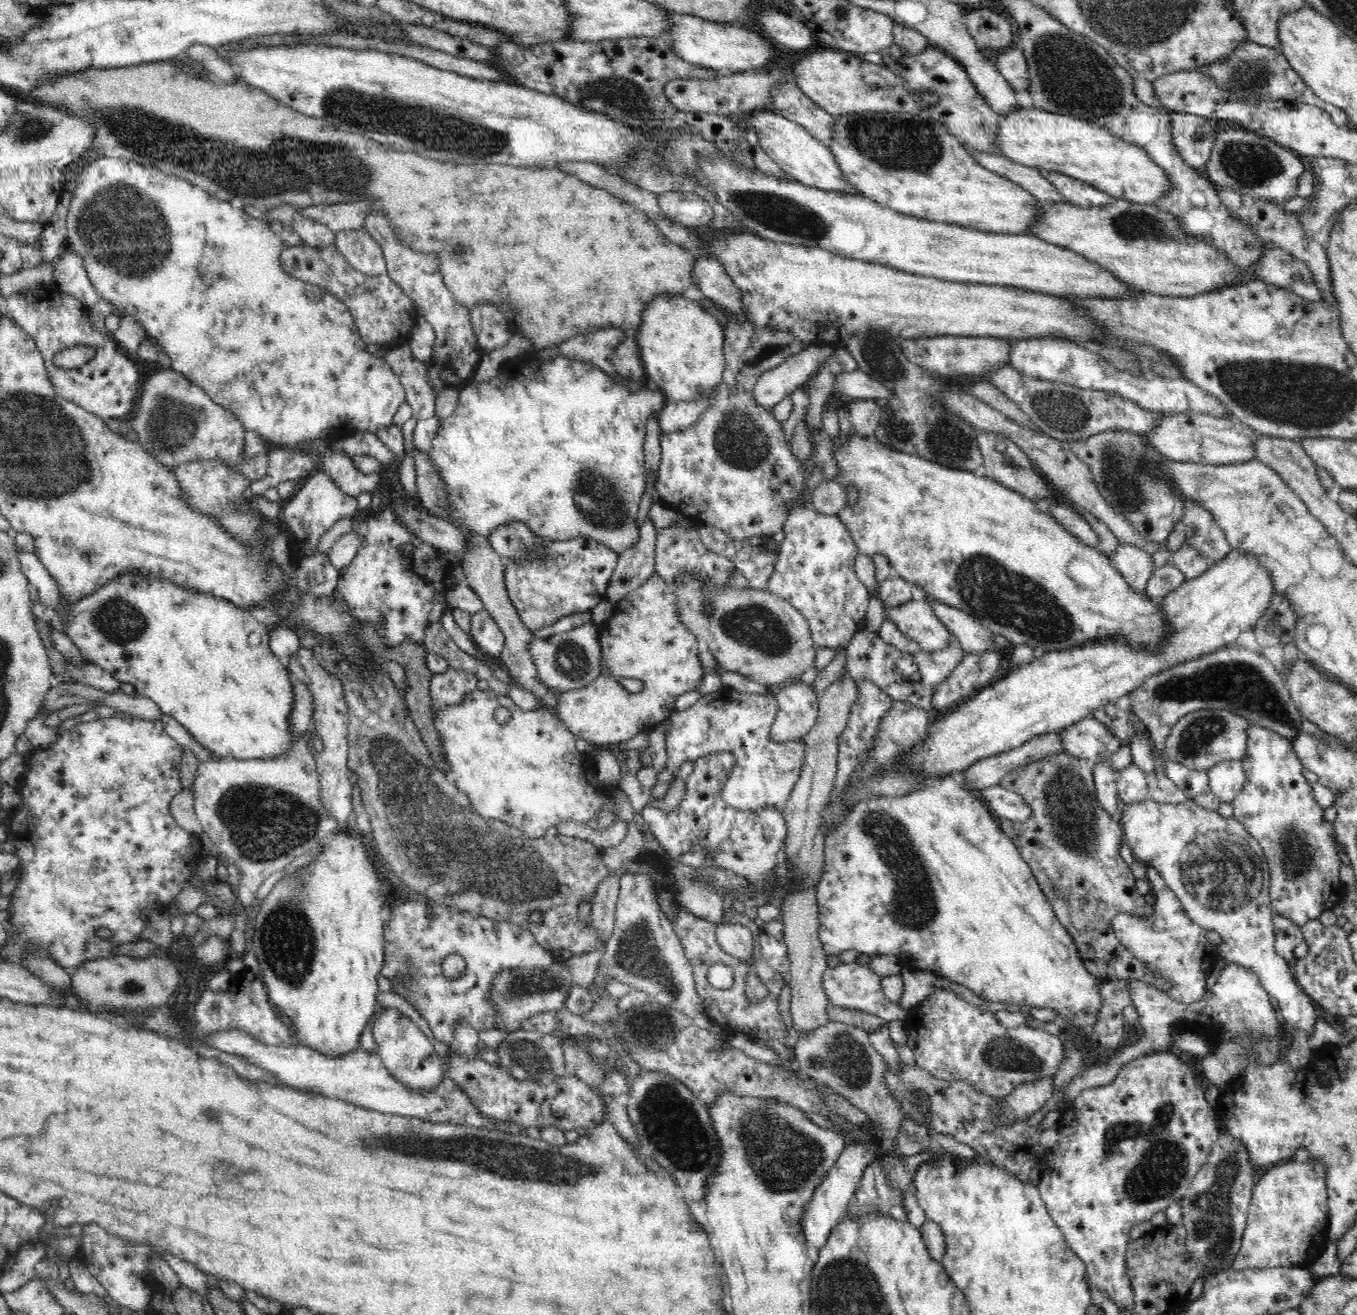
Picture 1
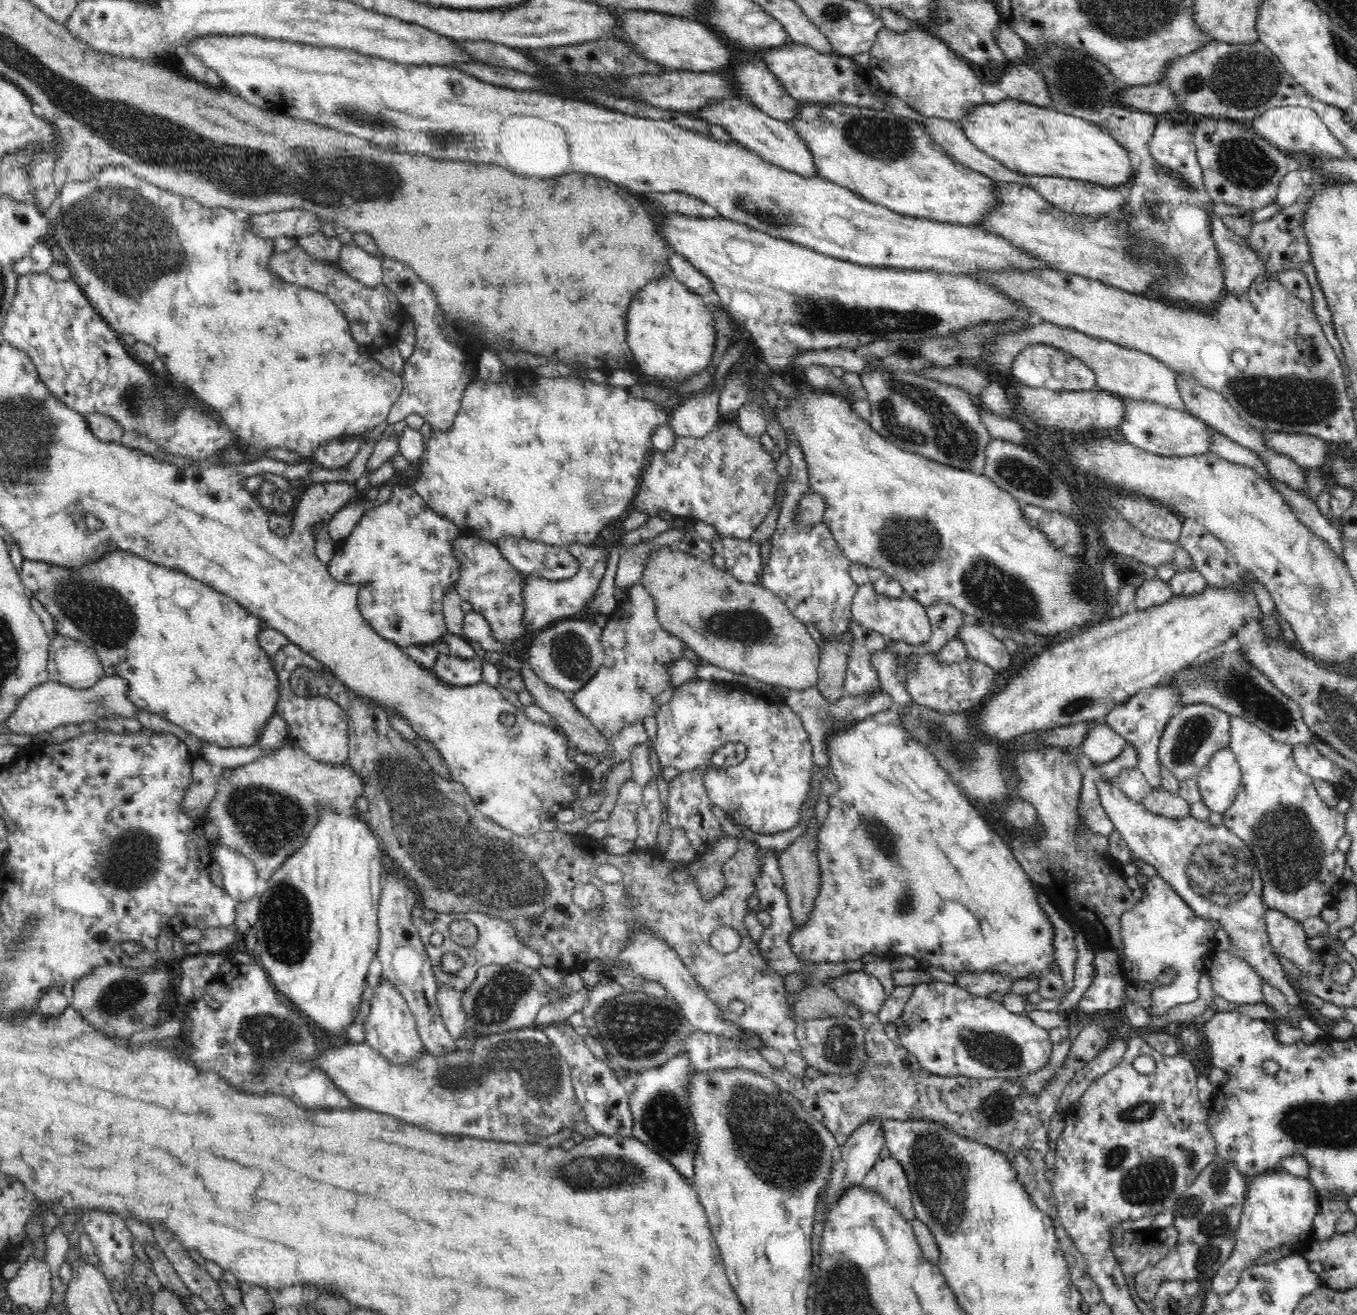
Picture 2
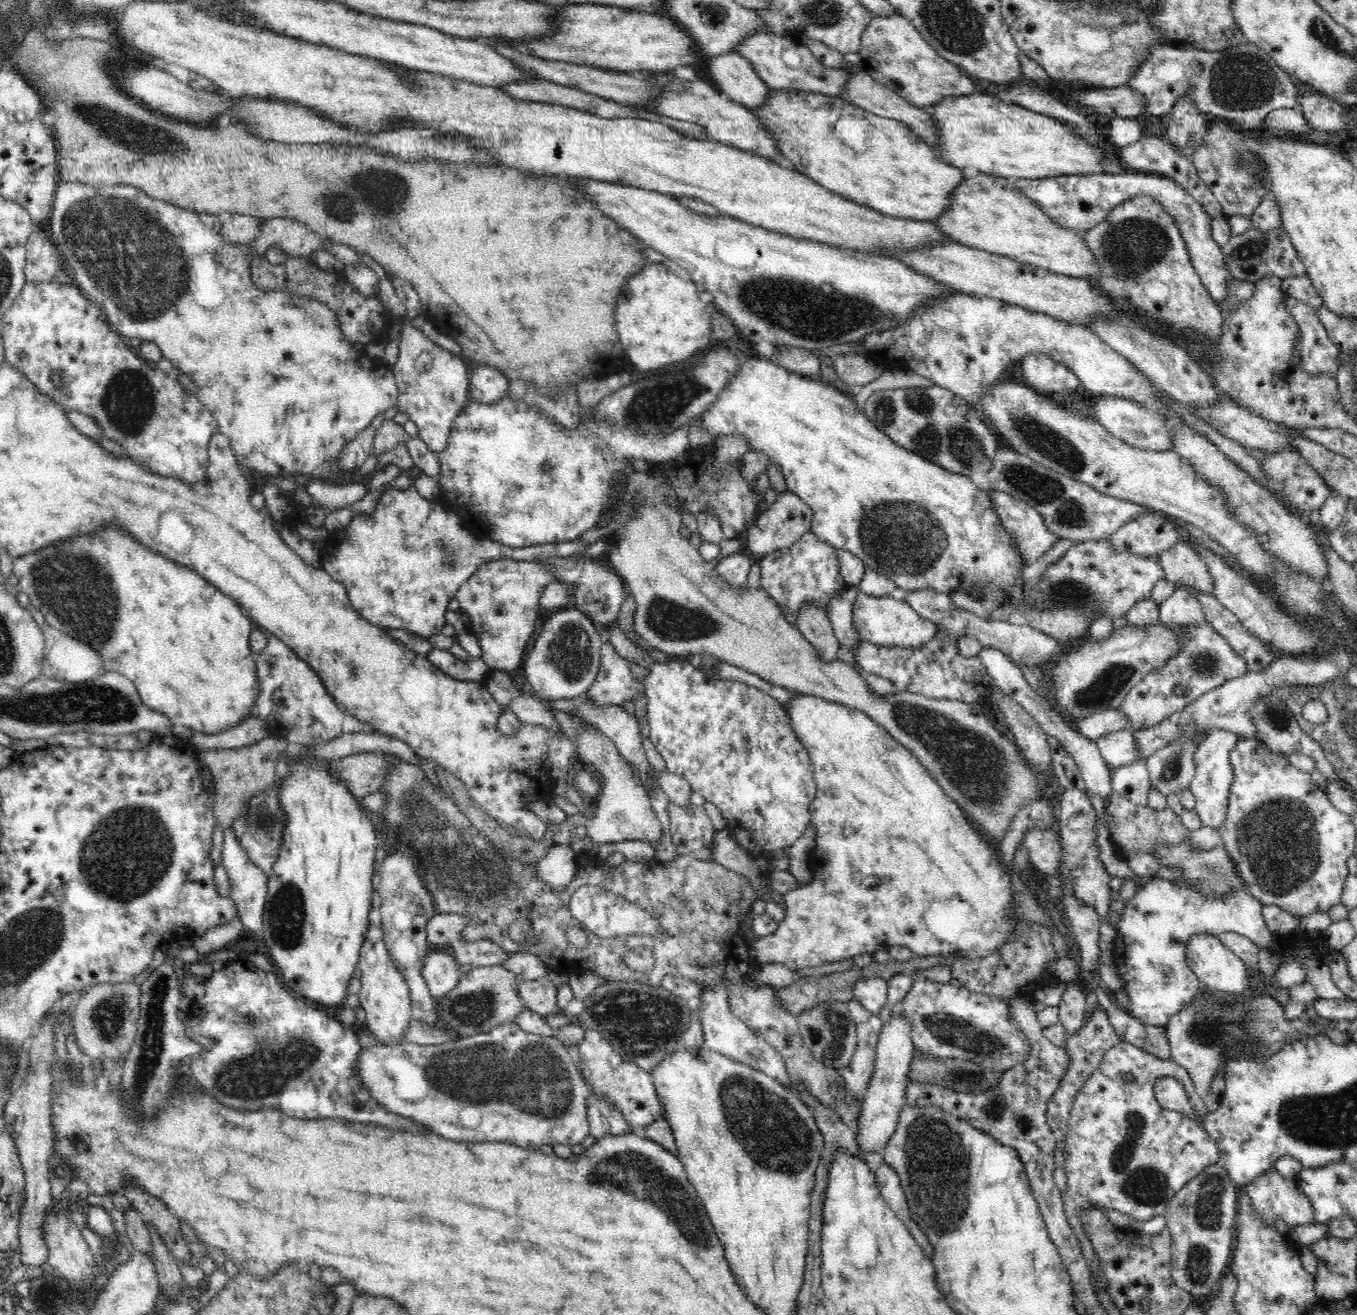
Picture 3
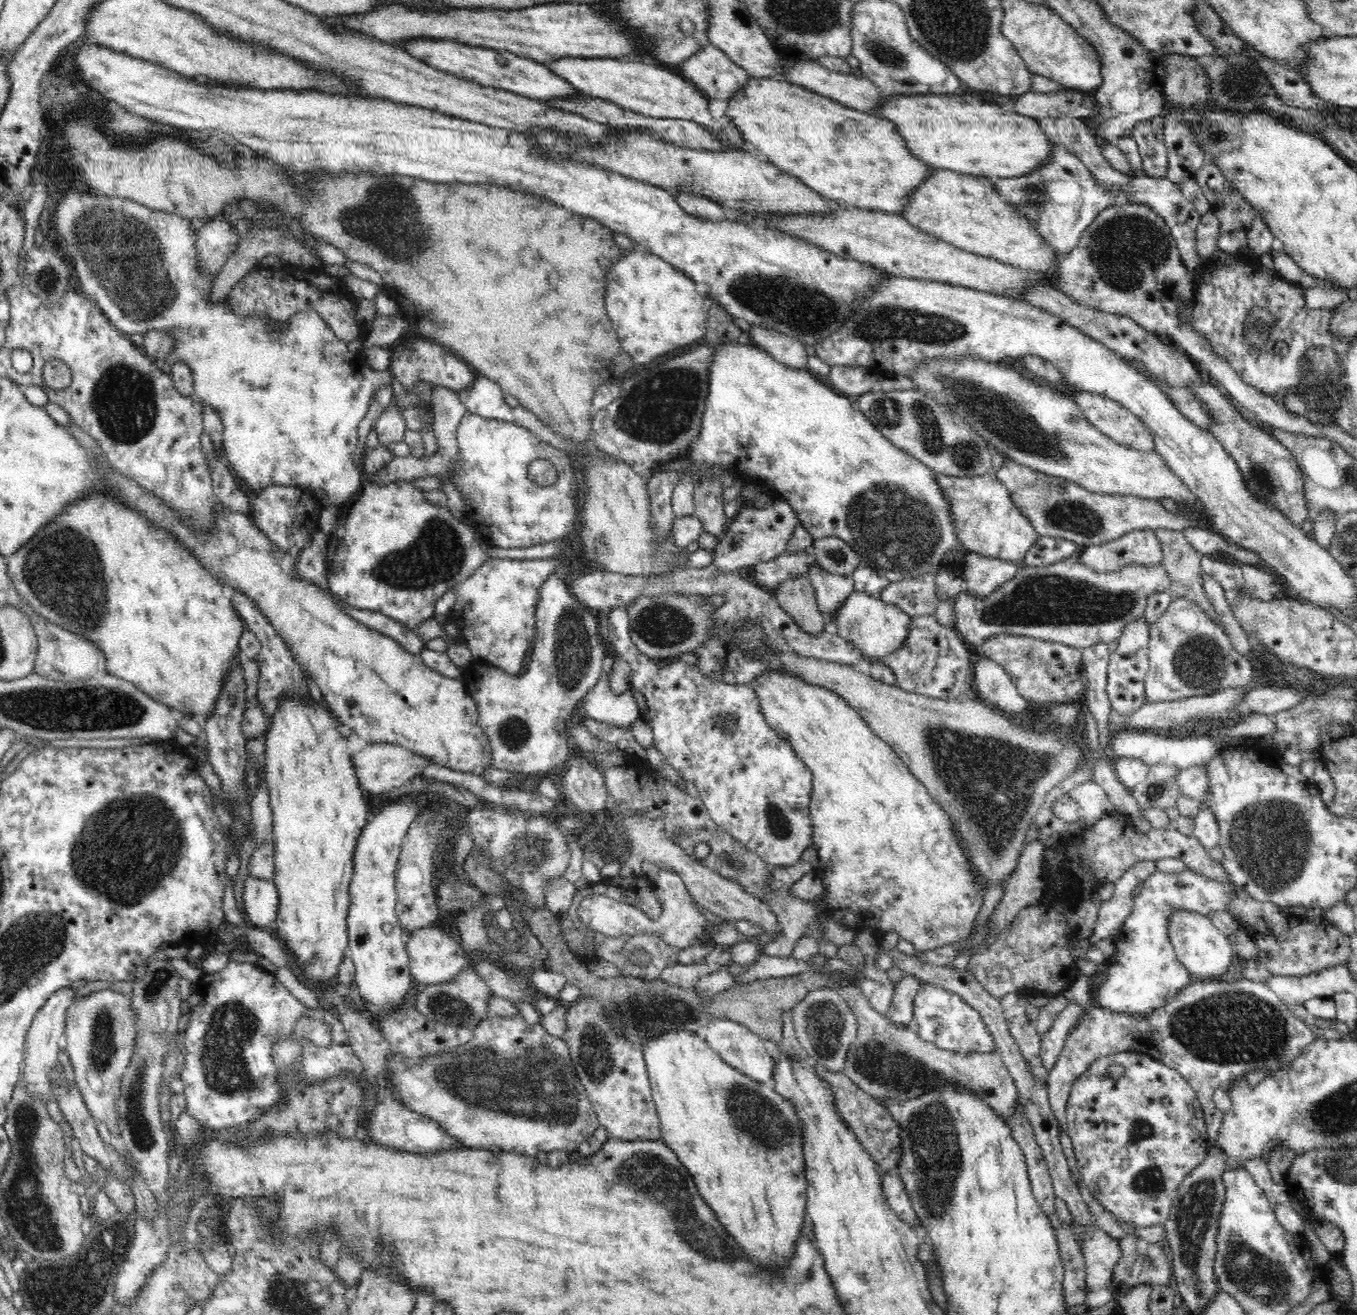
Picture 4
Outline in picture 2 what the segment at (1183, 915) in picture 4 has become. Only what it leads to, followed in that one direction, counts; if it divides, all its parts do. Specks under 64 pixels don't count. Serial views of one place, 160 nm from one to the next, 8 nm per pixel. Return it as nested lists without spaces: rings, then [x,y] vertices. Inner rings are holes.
[[[1216,947],[1204,966],[1214,991],[1226,1001],[1236,1005],[1263,1001],[1260,975],[1246,960]]]

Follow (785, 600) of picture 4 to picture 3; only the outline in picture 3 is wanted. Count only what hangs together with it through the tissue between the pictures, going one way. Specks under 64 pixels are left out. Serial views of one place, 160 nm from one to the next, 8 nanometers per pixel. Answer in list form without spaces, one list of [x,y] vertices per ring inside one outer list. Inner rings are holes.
[[[804,603],[796,615],[795,627],[812,644],[824,662],[839,662],[841,644],[824,607]]]

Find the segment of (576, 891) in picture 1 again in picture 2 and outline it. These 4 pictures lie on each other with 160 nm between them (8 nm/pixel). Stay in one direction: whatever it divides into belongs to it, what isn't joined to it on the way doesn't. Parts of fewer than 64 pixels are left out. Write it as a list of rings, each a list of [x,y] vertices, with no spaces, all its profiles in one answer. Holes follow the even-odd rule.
[[[323,667],[320,672],[313,672],[313,670],[309,670],[309,668],[302,668],[292,677],[291,687],[292,690],[298,694],[298,696],[325,696],[331,698],[333,701],[336,701],[342,707],[342,710],[347,714],[347,731],[349,734],[348,762],[350,763],[352,769],[354,769],[354,771],[356,771],[356,773],[358,773],[358,775],[360,775],[364,781],[364,796],[367,797],[369,802],[369,808],[367,815],[365,816],[366,823],[368,824],[368,827],[371,828],[370,831],[374,833],[374,836],[378,837],[381,841],[382,850],[394,861],[396,861],[396,864],[398,864],[398,868],[400,870],[399,874],[408,880],[409,884],[414,886],[414,889],[420,892],[420,896],[422,897],[421,906],[424,909],[434,910],[436,913],[458,913],[460,915],[468,913],[469,911],[478,912],[486,914],[491,918],[504,920],[510,923],[510,925],[514,926],[518,941],[522,941],[522,945],[532,949],[532,951],[540,955],[542,965],[554,967],[562,972],[569,972],[581,968],[584,964],[586,964],[586,962],[598,961],[598,963],[601,963],[603,966],[605,966],[605,972],[609,974],[611,979],[615,980],[618,984],[621,984],[626,991],[631,993],[633,991],[640,991],[642,984],[644,984],[644,982],[647,980],[642,979],[640,975],[636,975],[632,969],[626,969],[624,965],[620,965],[619,957],[631,942],[634,930],[636,930],[639,925],[644,925],[647,930],[651,930],[651,932],[653,932],[653,934],[655,934],[655,936],[658,938],[662,939],[662,941],[664,941],[668,947],[676,951],[676,955],[680,957],[680,961],[684,963],[684,966],[692,973],[692,976],[694,979],[696,979],[696,982],[705,990],[708,998],[716,1001],[716,1006],[720,1007],[720,1011],[724,1014],[724,1018],[726,1018],[726,1020],[730,1020],[733,1024],[740,1026],[740,1029],[744,1031],[751,1030],[752,1032],[757,1033],[762,1040],[762,1045],[768,1045],[769,1047],[776,1048],[782,1052],[785,1060],[785,1065],[783,1067],[788,1070],[790,1074],[794,1075],[800,1080],[802,1080],[802,1078],[807,1078],[806,1068],[809,1066],[806,1062],[806,1059],[802,1057],[802,1049],[800,1049],[798,1037],[795,1033],[798,1022],[793,1021],[791,1012],[788,1009],[788,1002],[786,1001],[787,991],[784,987],[784,976],[770,968],[770,965],[761,956],[761,953],[759,952],[759,946],[757,946],[751,939],[751,936],[748,934],[748,929],[746,929],[744,924],[746,914],[748,914],[748,911],[750,910],[749,900],[752,899],[753,896],[757,897],[757,881],[761,876],[760,859],[758,859],[760,858],[760,855],[758,855],[758,852],[760,852],[760,847],[758,844],[756,844],[754,841],[743,841],[740,843],[738,852],[734,854],[730,860],[727,860],[721,868],[722,875],[726,877],[726,888],[724,888],[720,894],[716,894],[714,898],[704,899],[700,888],[688,875],[688,867],[686,867],[687,863],[683,863],[682,861],[668,862],[664,854],[658,854],[652,849],[634,849],[623,855],[608,855],[605,851],[602,841],[592,840],[586,835],[577,837],[570,836],[569,834],[564,834],[557,828],[550,832],[540,831],[532,836],[516,836],[512,831],[498,826],[494,821],[490,820],[489,818],[485,818],[483,814],[480,814],[476,810],[475,804],[473,803],[471,796],[468,794],[468,791],[465,790],[465,786],[463,784],[460,784],[460,782],[452,782],[450,779],[448,780],[437,776],[432,770],[432,767],[430,767],[428,762],[424,759],[424,757],[422,757],[422,752],[418,750],[418,747],[406,741],[406,739],[400,736],[400,733],[392,729],[387,710],[380,708],[375,702],[371,702],[371,700],[368,700],[365,698],[365,696],[358,696],[349,690],[349,688],[344,687],[344,685],[342,685],[342,683],[340,683],[340,681],[338,681],[338,679],[336,679],[336,677],[332,675],[332,672],[330,672],[327,668]],[[606,863],[612,864],[612,866],[616,866],[616,868],[621,870],[621,874],[623,875],[623,879],[621,881],[618,881],[616,884],[606,884],[606,882],[598,878],[596,870],[598,870],[599,866],[602,866],[602,864]],[[578,883],[591,883],[601,890],[601,893],[604,896],[605,904],[603,905],[603,910],[600,913],[586,913],[584,909],[574,904],[574,900],[572,900],[572,890],[574,890],[576,884]],[[723,927],[730,927],[736,930],[736,932],[739,932],[740,936],[742,936],[742,946],[738,948],[738,951],[730,952],[730,954],[722,954],[717,952],[710,945],[712,932],[716,932],[716,930]],[[736,1000],[740,1000],[740,1002],[744,1003],[745,1008],[744,1014],[742,1014],[742,1016],[738,1016],[738,1014],[731,1012],[730,1004],[732,1004],[732,1002],[736,1002]]]

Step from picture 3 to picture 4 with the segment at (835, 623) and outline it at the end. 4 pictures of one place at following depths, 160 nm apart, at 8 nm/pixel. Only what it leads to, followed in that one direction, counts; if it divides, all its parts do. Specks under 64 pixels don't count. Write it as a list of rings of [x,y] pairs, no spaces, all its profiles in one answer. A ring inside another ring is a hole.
[[[819,564],[812,565],[808,572],[815,590],[817,605],[826,620],[832,618],[836,609],[855,591],[853,575],[837,575],[824,570]]]

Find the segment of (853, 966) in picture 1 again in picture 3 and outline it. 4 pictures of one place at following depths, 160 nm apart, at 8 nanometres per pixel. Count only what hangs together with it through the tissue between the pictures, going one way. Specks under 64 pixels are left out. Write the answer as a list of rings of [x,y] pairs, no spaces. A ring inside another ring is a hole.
[[[880,977],[860,978],[854,984],[853,995],[872,1015],[879,1016],[888,1004],[888,981]]]

